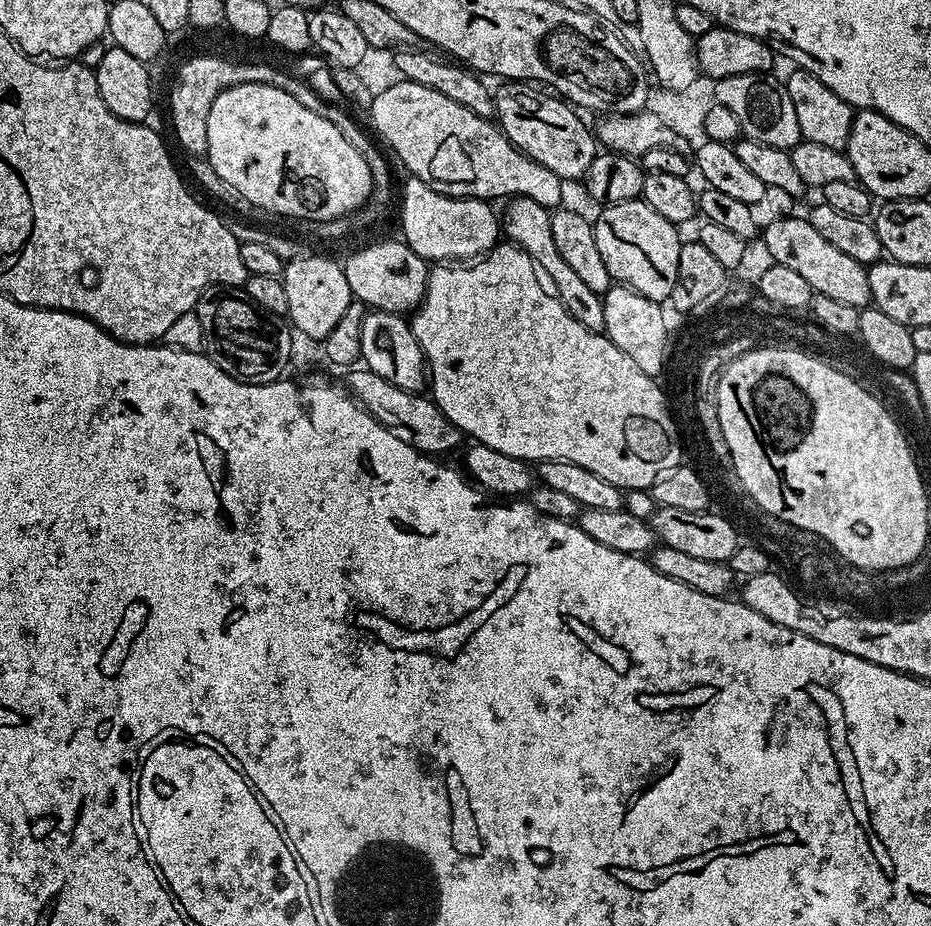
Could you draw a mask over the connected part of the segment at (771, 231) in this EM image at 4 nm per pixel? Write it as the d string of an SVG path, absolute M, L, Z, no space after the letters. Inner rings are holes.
M784 216L781 220L772 220L763 225L764 248L772 255L771 259L782 266L790 266L801 278L810 282L813 293L826 294L826 298L834 298L837 302L847 302L855 308L866 308L872 304L870 294L870 278L865 265L854 262L847 254L842 254L831 242L826 242L814 226L806 218L800 220L796 216Z

